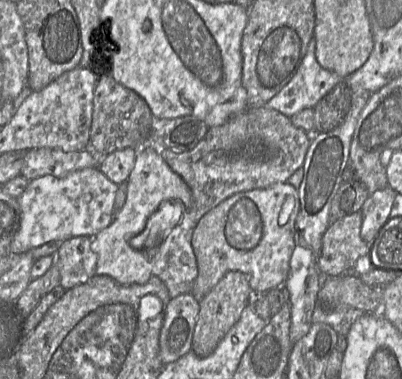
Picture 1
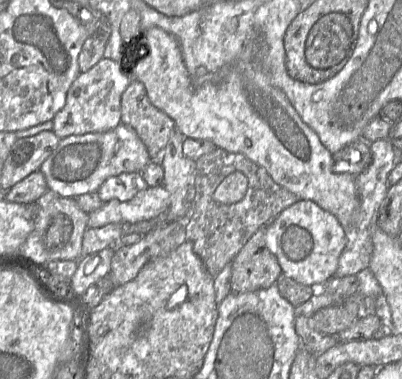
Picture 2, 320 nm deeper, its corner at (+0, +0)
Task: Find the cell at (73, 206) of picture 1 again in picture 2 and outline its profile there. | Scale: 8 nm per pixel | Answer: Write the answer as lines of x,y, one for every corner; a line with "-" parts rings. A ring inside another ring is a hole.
148,187
128,201
113,199
88,213
88,228
153,219
168,210
170,201
170,193
164,187

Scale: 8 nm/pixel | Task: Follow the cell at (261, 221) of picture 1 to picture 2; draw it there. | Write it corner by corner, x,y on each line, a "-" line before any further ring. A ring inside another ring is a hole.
299,200
265,227
268,249
276,256
283,275
312,288
324,286
335,276
346,246
345,231
338,219
311,200

